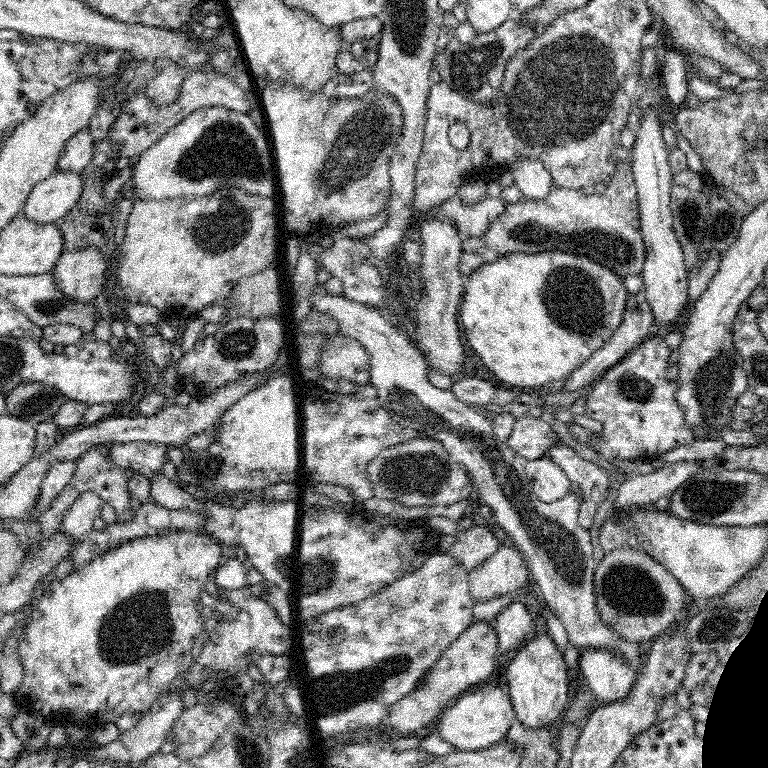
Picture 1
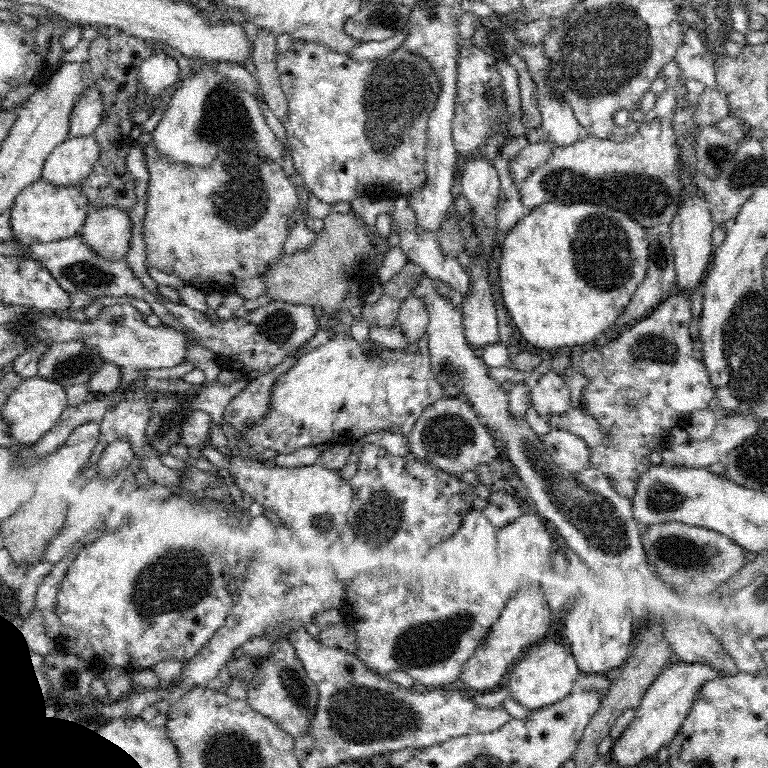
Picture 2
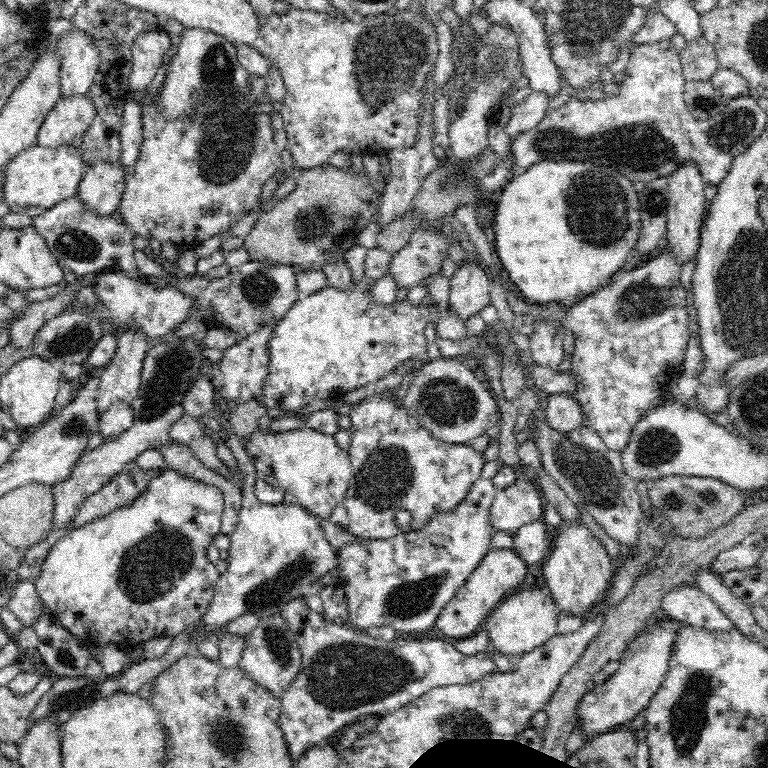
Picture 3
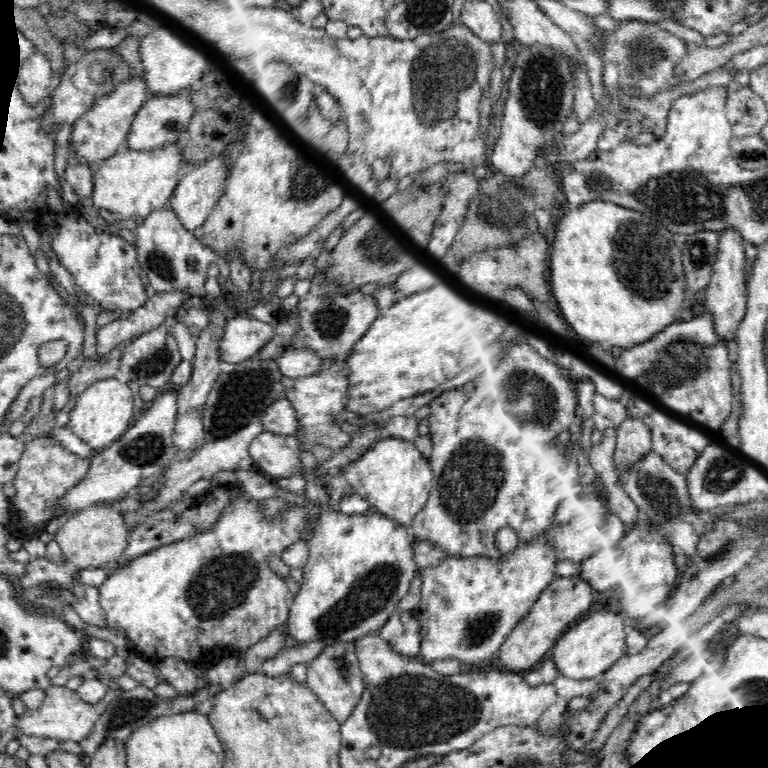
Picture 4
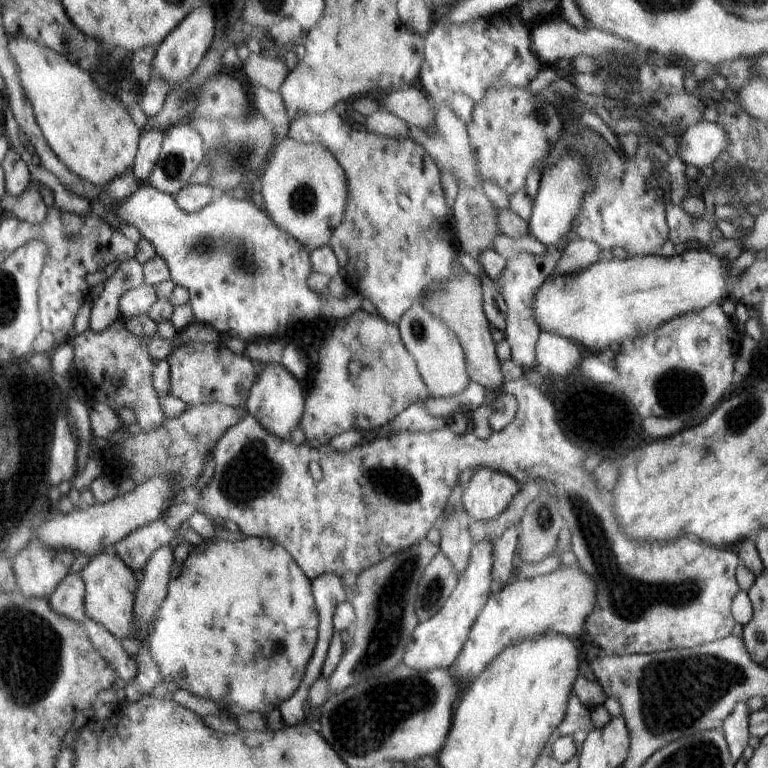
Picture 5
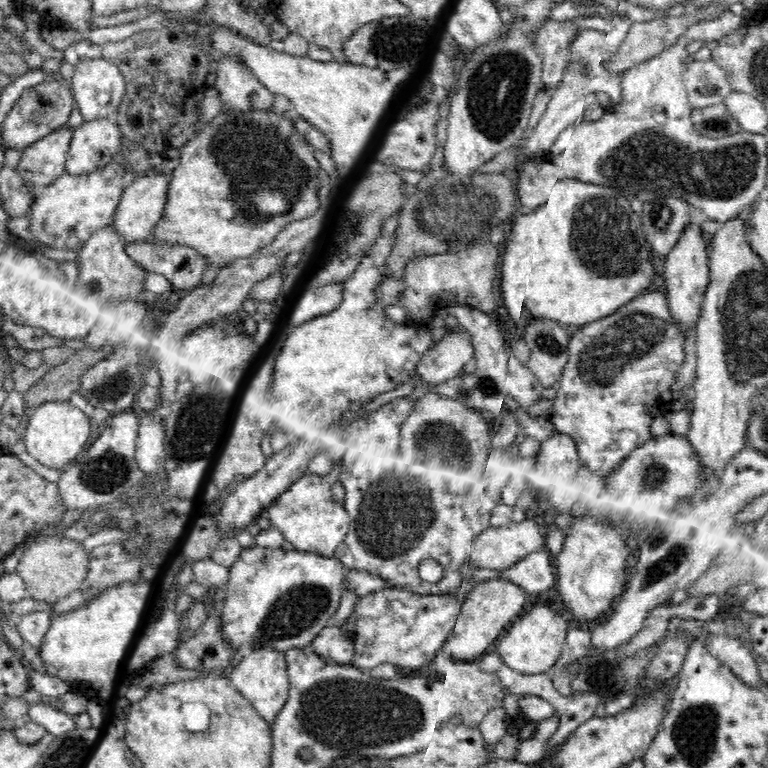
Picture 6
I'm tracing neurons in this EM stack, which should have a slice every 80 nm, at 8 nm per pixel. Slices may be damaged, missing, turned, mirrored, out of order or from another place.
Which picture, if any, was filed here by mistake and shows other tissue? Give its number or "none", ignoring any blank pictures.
5

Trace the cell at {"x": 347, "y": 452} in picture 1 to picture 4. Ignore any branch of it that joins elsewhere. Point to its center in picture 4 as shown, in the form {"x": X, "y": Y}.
{"x": 429, "y": 337}

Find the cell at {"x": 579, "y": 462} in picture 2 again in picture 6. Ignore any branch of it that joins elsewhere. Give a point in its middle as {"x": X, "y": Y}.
{"x": 558, "y": 462}

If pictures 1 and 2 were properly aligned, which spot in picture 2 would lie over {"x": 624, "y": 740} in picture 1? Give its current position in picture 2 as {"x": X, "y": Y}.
{"x": 697, "y": 694}

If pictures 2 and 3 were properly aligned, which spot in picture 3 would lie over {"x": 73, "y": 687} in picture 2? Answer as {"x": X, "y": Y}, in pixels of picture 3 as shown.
{"x": 69, "y": 661}

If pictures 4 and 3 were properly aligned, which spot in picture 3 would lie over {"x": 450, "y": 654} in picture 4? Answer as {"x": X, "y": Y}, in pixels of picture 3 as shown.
{"x": 384, "y": 619}

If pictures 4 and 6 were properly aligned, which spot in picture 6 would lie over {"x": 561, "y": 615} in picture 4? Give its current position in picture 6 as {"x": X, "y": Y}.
{"x": 502, "y": 615}

